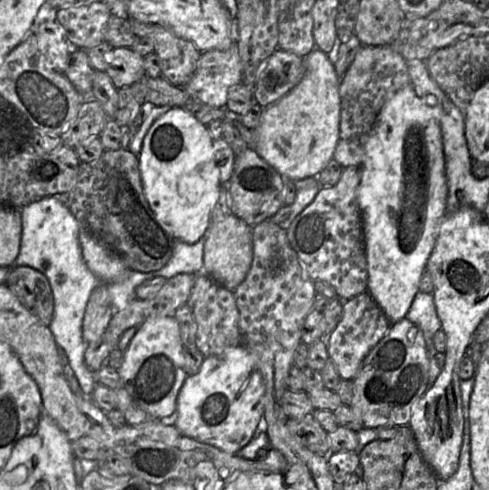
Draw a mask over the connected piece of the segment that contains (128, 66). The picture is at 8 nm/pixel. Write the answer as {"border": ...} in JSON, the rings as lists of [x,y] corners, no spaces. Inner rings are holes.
{"border":[[[131,47],[113,48],[105,73],[117,89],[130,86],[146,76],[144,58]]]}

